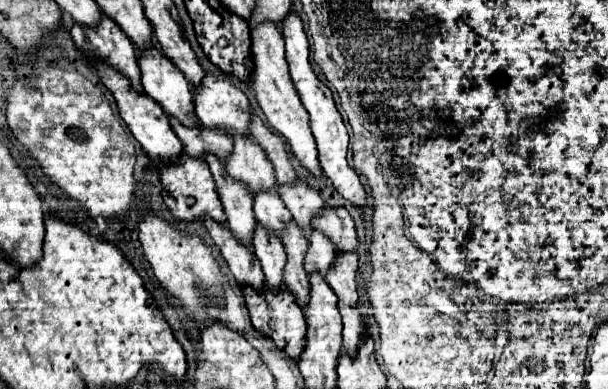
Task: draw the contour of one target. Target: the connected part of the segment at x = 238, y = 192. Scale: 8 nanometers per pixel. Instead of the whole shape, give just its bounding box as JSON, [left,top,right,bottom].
[207,156,257,246]

